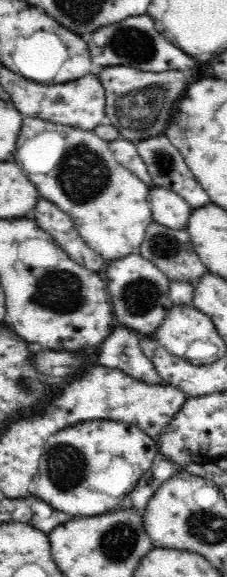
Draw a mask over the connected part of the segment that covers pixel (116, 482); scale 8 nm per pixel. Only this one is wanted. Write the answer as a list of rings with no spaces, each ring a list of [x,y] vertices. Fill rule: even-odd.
[[[114,420],[80,422],[46,440],[34,494],[57,511],[72,516],[110,513],[150,471],[157,453],[155,440],[136,425]]]

